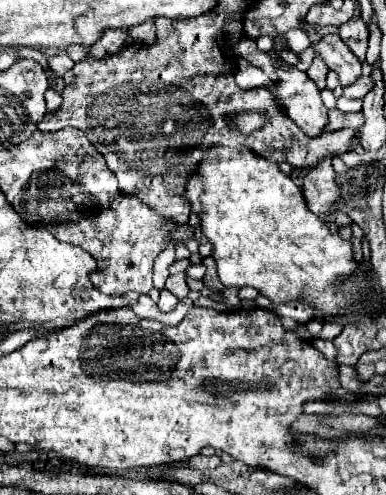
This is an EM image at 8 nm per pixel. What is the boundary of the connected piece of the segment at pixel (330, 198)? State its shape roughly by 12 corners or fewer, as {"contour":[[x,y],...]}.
{"contour":[[332,160],[306,170],[302,192],[310,212],[332,212],[340,196]]}

